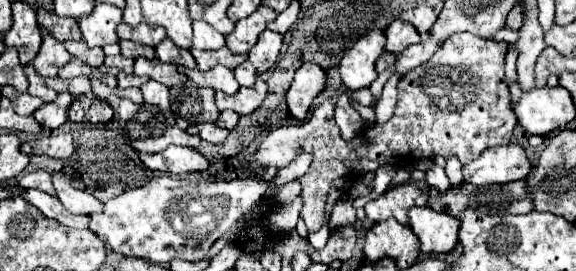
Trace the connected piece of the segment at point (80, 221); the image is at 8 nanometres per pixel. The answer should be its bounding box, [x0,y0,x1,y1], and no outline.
[23,190,89,228]

